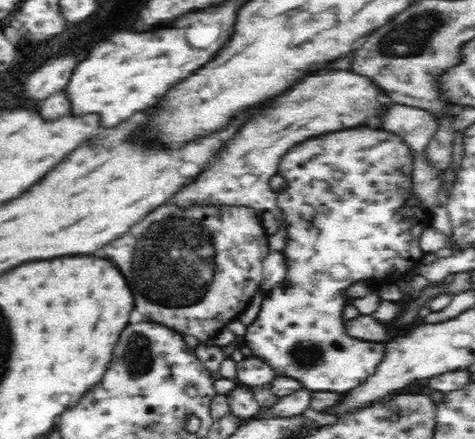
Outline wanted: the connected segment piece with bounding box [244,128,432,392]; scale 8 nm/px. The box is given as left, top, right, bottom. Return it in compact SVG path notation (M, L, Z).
M356 128L354 130L342 130L342 132L336 132L336 136L324 136L324 140L306 140L306 142L302 142L302 144L298 144L298 146L294 146L290 152L288 152L288 156L284 156L284 160L280 162L278 173L282 173L286 179L288 179L288 183L290 186L286 188L286 192L278 193L277 206L282 209L282 216L286 222L286 230L287 230L287 238L286 244L283 248L283 253L286 254L286 264L288 264L288 276L284 278L281 283L278 283L278 286L274 286L268 292L268 296L264 295L264 302L262 302L262 310L259 310L258 318L248 326L248 332L246 332L246 344L250 346L250 350L252 350L252 354L257 358L262 359L266 364L269 364L273 371L275 372L275 376L278 377L288 377L294 380L297 380L304 388L310 389L311 391L320 391L320 392L346 392L346 390L352 390L352 388L356 388L356 386L360 386L368 376L372 376L374 374L374 370L376 370L376 366L380 364L380 360L382 360L382 356L384 356L384 344L376 344L376 342L364 342L364 340L356 340L356 338L352 338L352 336L348 336L348 332L346 332L346 324L344 324L344 308L346 308L346 302L350 300L350 298L346 298L346 300L342 300L342 296L346 296L346 290L354 284L354 282L361 281L362 279L371 279L375 282L392 282L394 284L398 279L402 279L404 274L408 274L413 272L412 268L416 268L421 263L421 258L425 255L425 252L420 248L418 237L421 235L424 227L427 227L431 224L432 218L430 217L429 211L423 211L418 200L414 198L411 190L411 179L409 178L409 174L411 173L413 166L413 158L408 151L408 147L406 144L400 139L400 137L390 134L390 132L368 132L368 128L364 128L364 132L356 132Z

